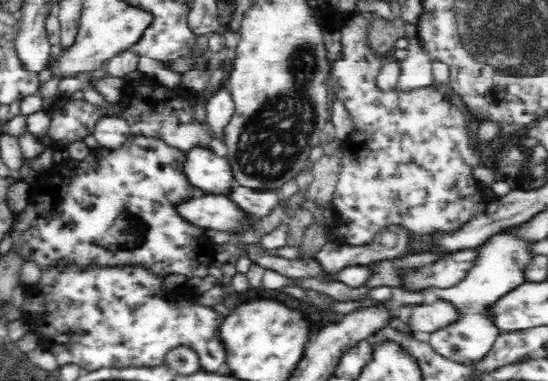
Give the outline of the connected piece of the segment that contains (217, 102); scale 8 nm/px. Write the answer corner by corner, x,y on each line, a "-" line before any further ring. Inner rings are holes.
227,77
216,95
206,102
206,122
212,131
212,138
222,141
225,138
225,126
229,124
234,114
234,102
226,84

